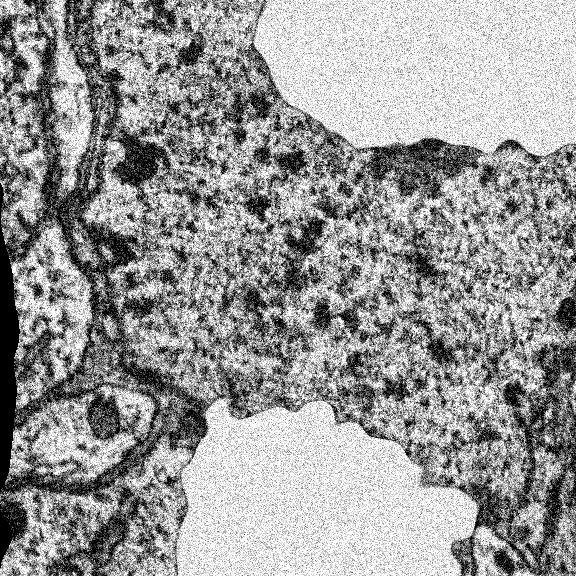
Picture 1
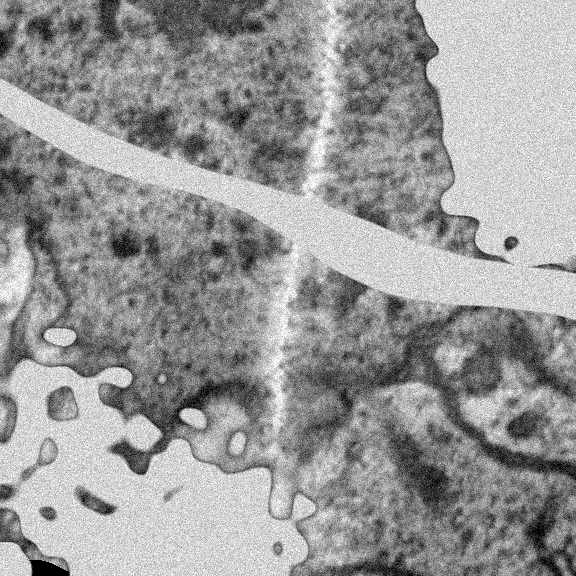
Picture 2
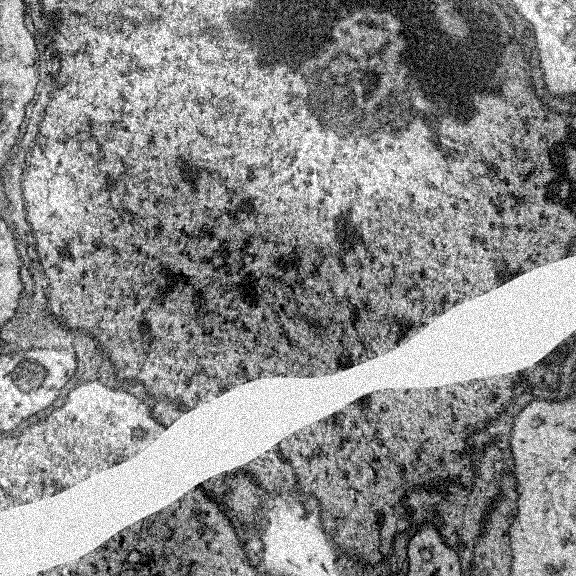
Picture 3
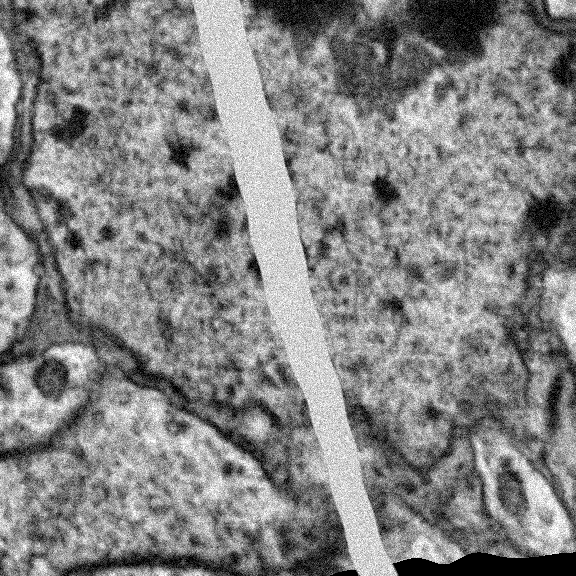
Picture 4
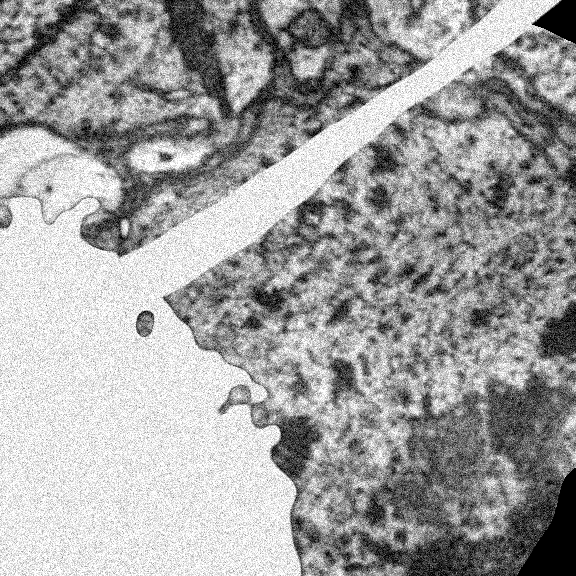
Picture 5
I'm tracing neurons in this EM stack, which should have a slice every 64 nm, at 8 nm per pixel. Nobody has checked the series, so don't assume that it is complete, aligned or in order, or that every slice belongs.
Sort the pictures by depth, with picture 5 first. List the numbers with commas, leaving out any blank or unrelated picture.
5, 2, 3, 4, 1

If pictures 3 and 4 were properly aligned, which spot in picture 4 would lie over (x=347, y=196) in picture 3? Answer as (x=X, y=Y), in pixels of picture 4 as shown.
(x=382, y=161)

